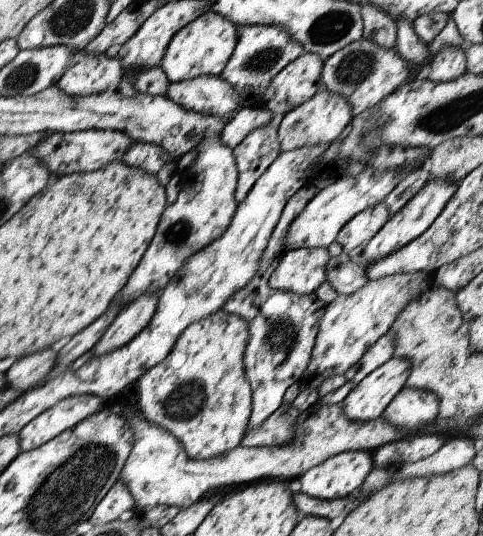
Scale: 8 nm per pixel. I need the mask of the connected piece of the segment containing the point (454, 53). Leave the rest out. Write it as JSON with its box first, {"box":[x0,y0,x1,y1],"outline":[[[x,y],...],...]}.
{"box":[428,44,467,83],"outline":[[[447,44],[430,61],[428,78],[435,83],[450,82],[467,72],[467,56],[462,47]]]}

